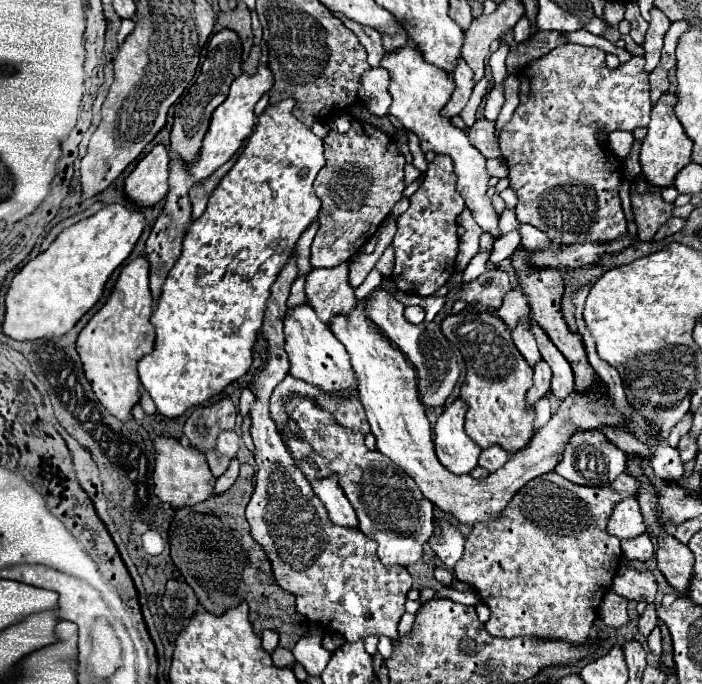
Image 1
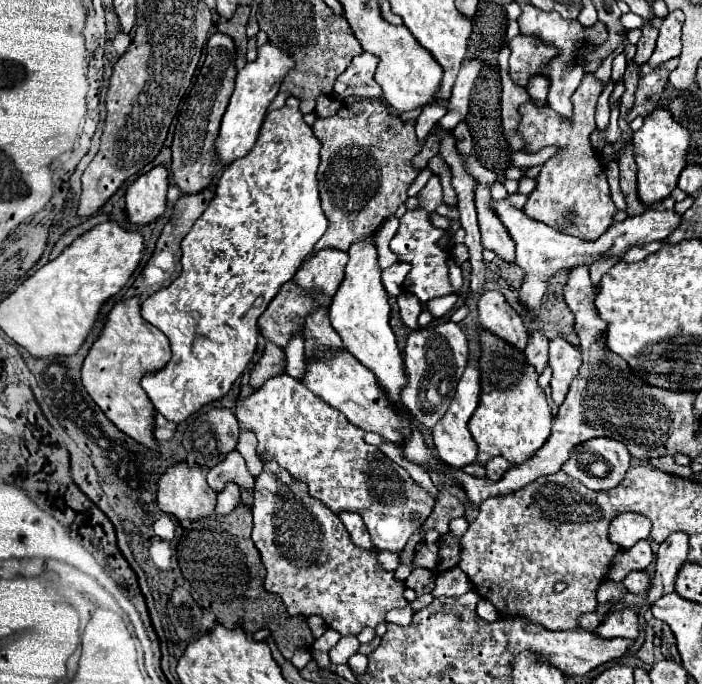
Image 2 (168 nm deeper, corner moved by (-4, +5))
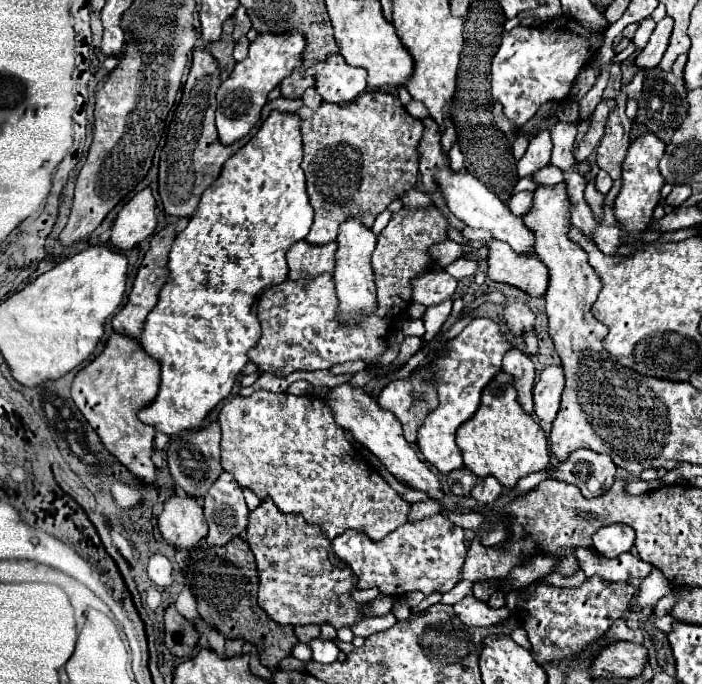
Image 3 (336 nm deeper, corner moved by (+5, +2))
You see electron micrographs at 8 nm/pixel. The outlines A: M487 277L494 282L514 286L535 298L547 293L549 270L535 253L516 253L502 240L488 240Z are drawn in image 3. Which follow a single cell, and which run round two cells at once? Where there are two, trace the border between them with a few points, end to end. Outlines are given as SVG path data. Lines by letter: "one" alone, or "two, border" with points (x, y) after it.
A: one

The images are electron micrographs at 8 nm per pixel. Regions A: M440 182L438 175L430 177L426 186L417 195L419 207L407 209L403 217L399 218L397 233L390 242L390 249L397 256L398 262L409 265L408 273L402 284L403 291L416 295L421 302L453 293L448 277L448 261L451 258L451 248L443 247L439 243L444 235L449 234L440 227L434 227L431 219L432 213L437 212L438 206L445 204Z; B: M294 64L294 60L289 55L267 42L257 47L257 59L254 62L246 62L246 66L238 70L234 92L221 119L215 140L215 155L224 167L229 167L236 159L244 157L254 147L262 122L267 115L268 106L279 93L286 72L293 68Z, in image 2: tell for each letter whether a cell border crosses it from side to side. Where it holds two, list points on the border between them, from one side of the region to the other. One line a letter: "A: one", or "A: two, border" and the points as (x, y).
A: one
B: one

